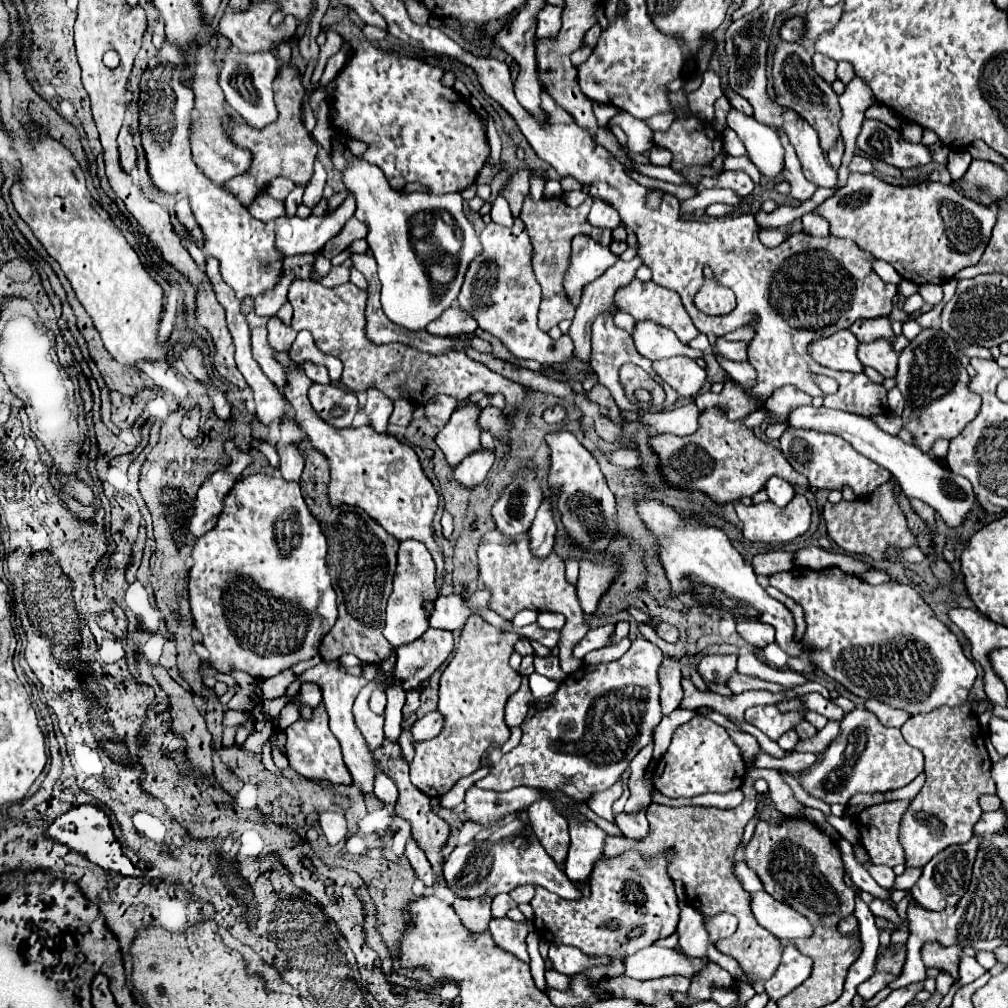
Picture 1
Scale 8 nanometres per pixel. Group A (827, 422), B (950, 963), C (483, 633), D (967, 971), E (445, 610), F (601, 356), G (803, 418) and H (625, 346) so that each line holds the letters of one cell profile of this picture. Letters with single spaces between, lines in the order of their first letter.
A G
B
C
D
E
F H

